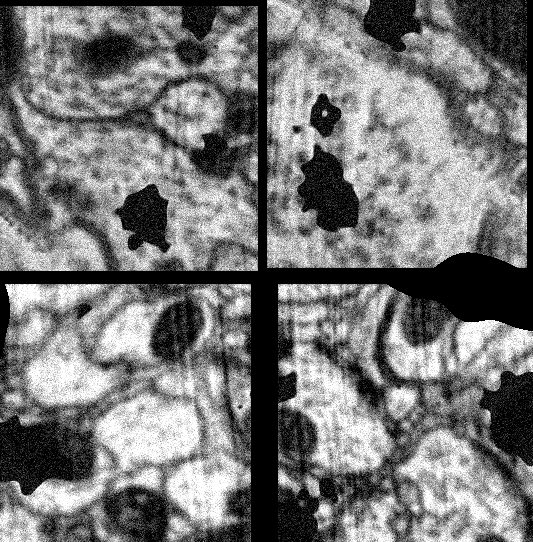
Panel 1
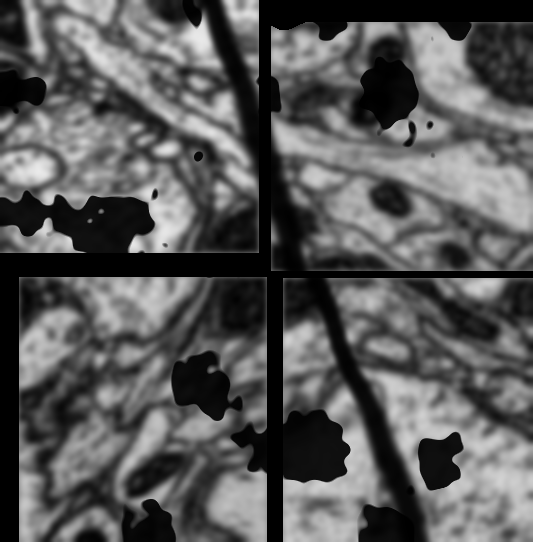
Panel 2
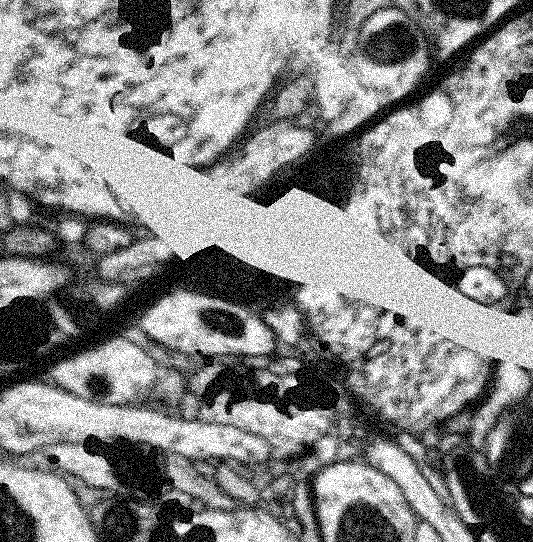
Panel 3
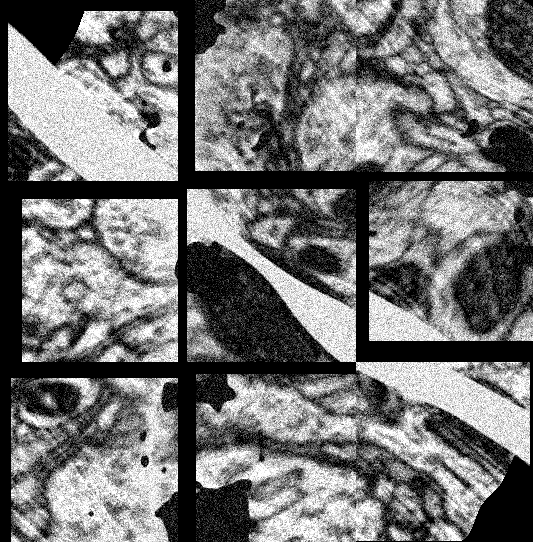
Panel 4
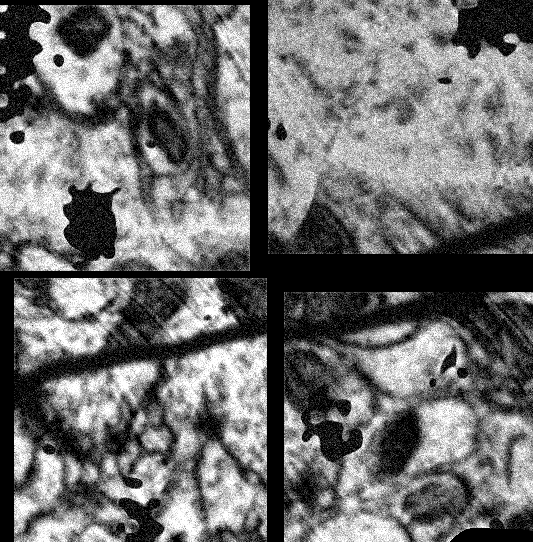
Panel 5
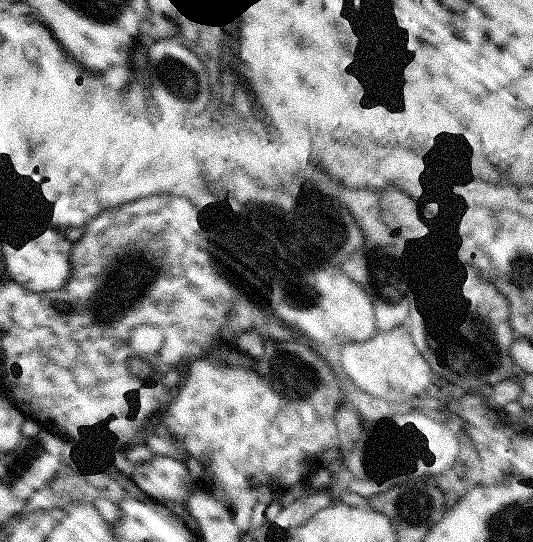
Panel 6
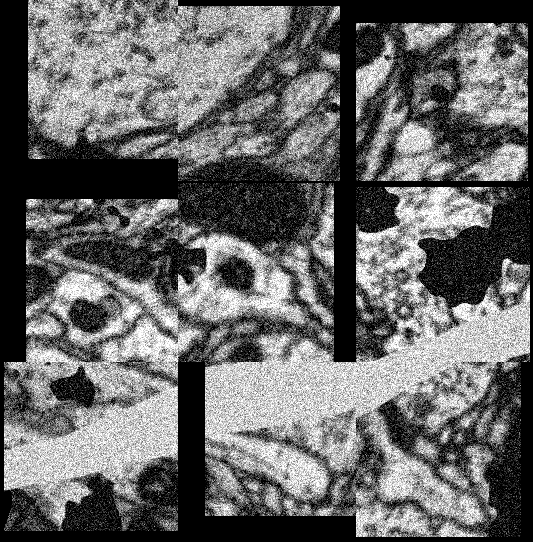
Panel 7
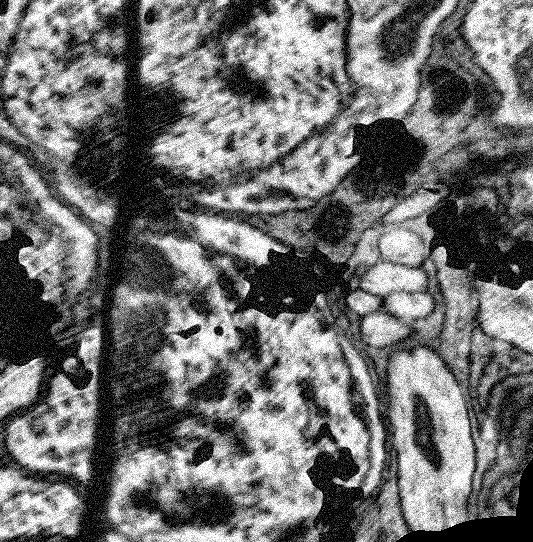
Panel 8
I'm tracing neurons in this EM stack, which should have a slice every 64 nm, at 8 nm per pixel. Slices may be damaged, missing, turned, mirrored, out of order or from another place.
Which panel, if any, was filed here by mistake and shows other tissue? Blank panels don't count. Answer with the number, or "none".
8

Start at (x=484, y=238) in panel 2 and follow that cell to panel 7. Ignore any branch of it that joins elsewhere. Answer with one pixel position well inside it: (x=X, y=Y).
(x=46, y=327)

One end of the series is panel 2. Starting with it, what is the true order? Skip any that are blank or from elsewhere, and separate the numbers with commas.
2, 7, 3, 4, 1, 6, 5

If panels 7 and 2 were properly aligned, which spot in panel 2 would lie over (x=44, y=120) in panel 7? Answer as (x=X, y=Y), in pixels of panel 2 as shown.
(x=473, y=412)

